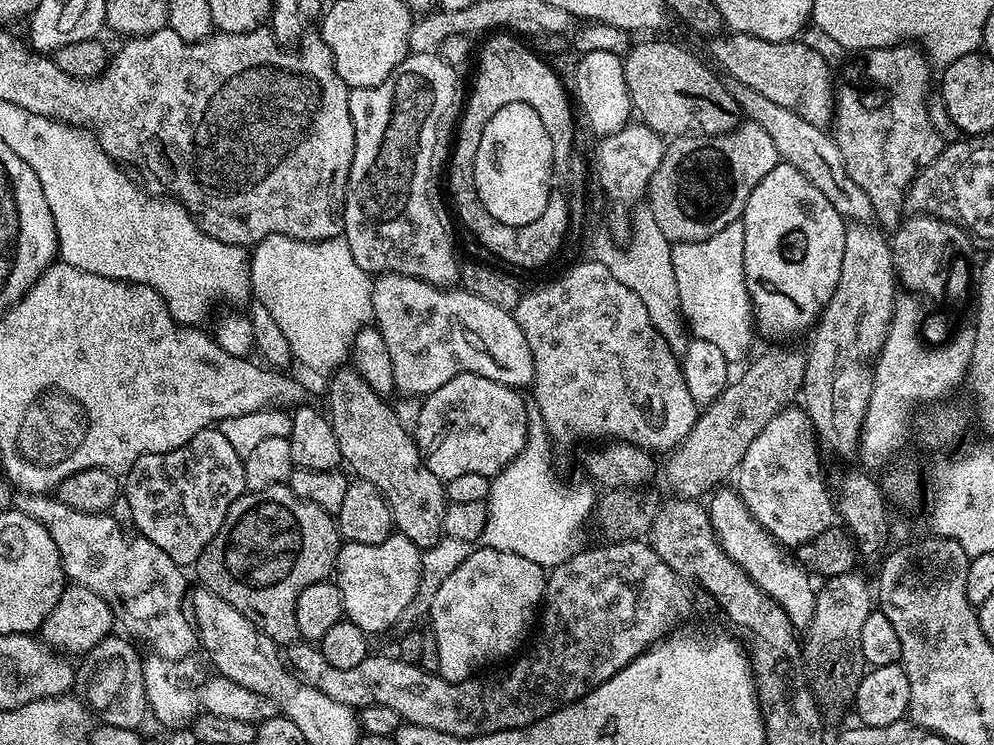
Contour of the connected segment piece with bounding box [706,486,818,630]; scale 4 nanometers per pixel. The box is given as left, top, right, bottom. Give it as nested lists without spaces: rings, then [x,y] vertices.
[[[717,487],[714,494],[707,497],[706,507],[710,522],[714,526],[714,534],[722,546],[722,550],[726,550],[726,554],[730,554],[730,558],[734,558],[734,562],[738,562],[738,566],[742,566],[742,570],[746,570],[746,574],[750,574],[753,582],[767,596],[774,598],[774,602],[778,602],[778,606],[782,606],[786,618],[790,618],[793,627],[797,630],[807,629],[808,623],[814,618],[818,591],[817,585],[812,585],[813,577],[808,569],[797,559],[795,561],[790,557],[793,555],[786,551],[784,545],[777,542],[758,523],[754,514],[750,514],[746,502],[740,497],[740,493],[736,491],[735,487]]]

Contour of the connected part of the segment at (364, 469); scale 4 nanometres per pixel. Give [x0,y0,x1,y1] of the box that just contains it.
[326,366,445,550]

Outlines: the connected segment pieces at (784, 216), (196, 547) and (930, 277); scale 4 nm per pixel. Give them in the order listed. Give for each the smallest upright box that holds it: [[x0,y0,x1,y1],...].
[[744,163,846,342],[122,426,244,566],[890,214,969,300]]

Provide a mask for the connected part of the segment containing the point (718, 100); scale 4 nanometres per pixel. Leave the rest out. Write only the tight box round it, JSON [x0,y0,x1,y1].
[622,38,738,138]

